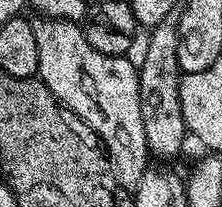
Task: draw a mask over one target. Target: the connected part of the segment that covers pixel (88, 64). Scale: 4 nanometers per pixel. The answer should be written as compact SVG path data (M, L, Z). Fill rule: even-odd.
M37 16L32 21L34 39L38 42L38 77L46 88L58 98L64 108L74 111L74 115L82 118L100 137L104 152L108 154L108 162L116 176L116 182L123 189L134 191L150 167L150 154L146 143L146 127L142 119L142 103L140 102L140 74L137 66L128 62L127 56L111 57L102 55L102 51L94 51L86 39L83 28L77 22L53 17Z

